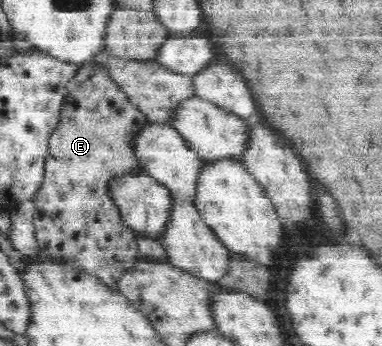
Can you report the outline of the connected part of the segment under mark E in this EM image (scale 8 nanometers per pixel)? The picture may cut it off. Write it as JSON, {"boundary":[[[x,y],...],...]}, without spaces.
{"boundary":[[[85,63],[79,67],[72,82],[70,83],[70,91],[68,92],[67,99],[63,104],[61,111],[61,120],[55,131],[52,132],[51,137],[48,141],[47,158],[44,162],[43,178],[39,184],[39,188],[33,192],[32,202],[34,203],[34,214],[33,214],[33,227],[35,227],[36,242],[39,245],[40,251],[45,254],[51,263],[55,265],[67,265],[67,268],[75,269],[75,272],[81,272],[89,274],[92,277],[97,277],[99,282],[111,290],[117,290],[119,279],[129,270],[133,269],[140,260],[140,250],[138,247],[138,235],[136,231],[132,230],[122,219],[122,212],[119,209],[119,204],[115,203],[115,198],[110,194],[110,186],[114,184],[115,180],[127,176],[135,176],[137,174],[144,173],[145,166],[142,165],[142,159],[138,157],[138,151],[136,141],[139,138],[139,134],[151,126],[150,119],[147,118],[143,111],[139,110],[139,107],[127,97],[127,92],[123,91],[121,87],[115,83],[115,78],[112,76],[111,64],[107,63]]]}

